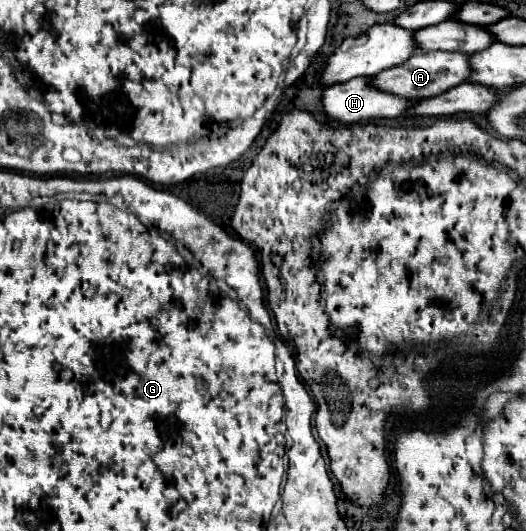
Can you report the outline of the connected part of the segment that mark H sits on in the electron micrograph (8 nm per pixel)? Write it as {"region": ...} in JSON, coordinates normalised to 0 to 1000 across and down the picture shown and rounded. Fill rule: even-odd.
{"region":[[[681,147],[681,151],[662,151],[654,158],[635,158],[616,169],[608,181],[612,192],[612,211],[624,222],[624,230],[650,230],[650,234],[696,234],[707,226],[722,222],[753,222],[760,218],[779,196],[791,196],[795,188],[757,188],[753,181],[734,181],[734,173],[711,173],[696,158],[703,147]]]}

